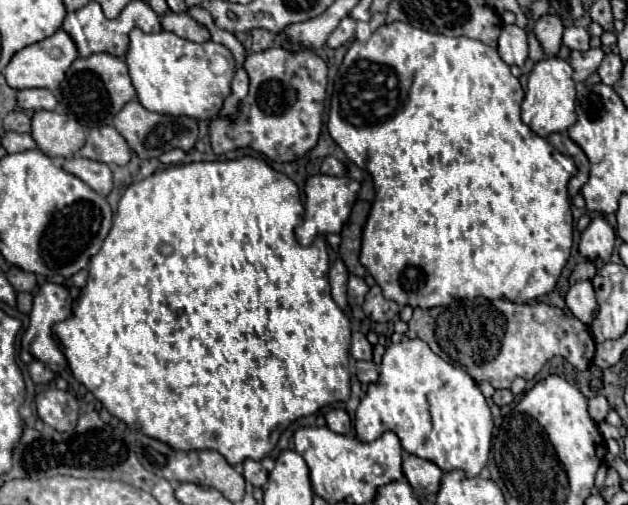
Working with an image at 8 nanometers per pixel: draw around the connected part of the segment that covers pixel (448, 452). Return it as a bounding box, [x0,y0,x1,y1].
[354,336,492,478]

